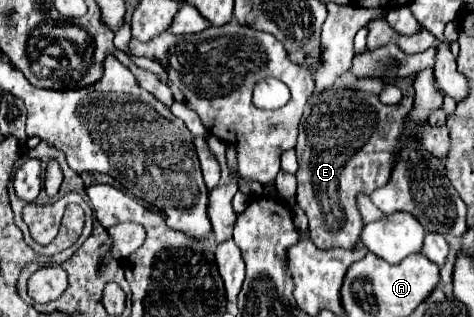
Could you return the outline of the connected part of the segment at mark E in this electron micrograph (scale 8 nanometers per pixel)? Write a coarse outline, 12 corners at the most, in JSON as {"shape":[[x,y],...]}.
{"shape":[[312,93],[296,203],[318,249],[354,247],[412,97]]}

